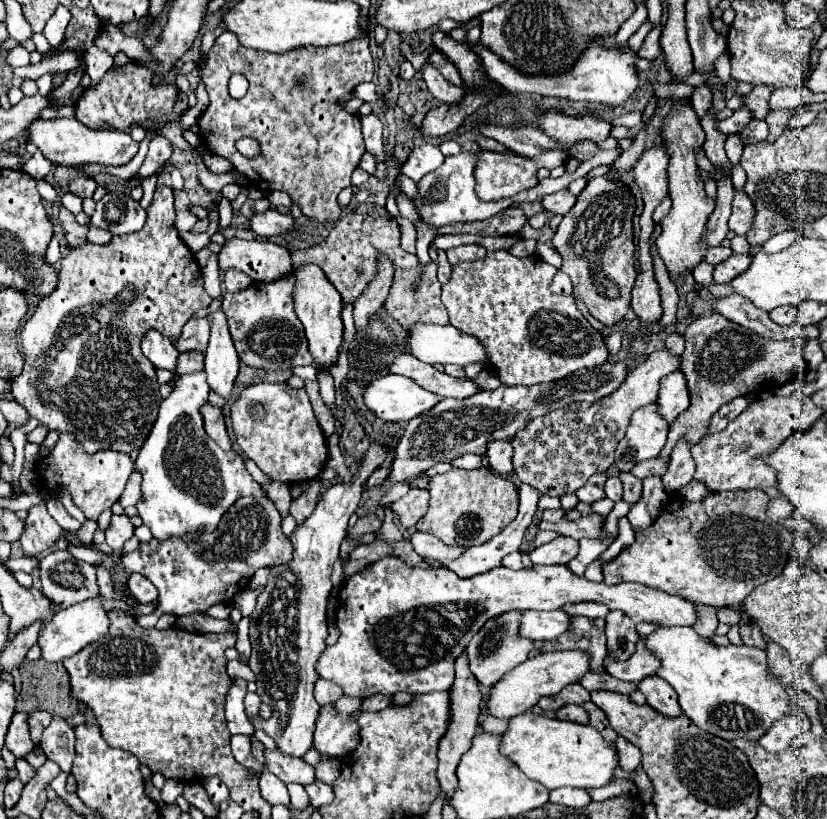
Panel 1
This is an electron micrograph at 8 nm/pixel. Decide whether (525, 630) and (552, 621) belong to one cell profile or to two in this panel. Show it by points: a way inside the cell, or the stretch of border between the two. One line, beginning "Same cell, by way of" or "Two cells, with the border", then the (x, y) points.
Same cell, by way of (541, 630)

